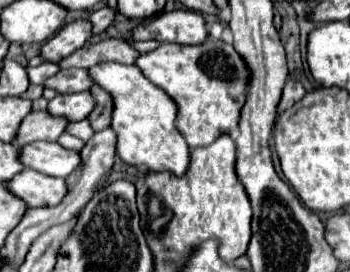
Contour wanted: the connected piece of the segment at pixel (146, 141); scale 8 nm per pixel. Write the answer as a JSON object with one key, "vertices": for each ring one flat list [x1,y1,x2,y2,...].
{"vertices":[[106,62,90,68,94,84,104,86,114,98,112,128,118,134,118,156,130,166,142,166,148,172,172,172,174,176,184,176,190,164,190,148,180,130,176,128,178,106,176,102,156,88,148,78,142,76,140,68]]}

